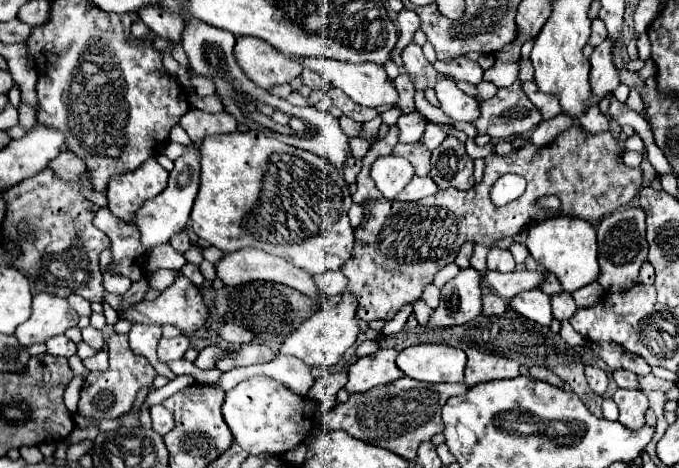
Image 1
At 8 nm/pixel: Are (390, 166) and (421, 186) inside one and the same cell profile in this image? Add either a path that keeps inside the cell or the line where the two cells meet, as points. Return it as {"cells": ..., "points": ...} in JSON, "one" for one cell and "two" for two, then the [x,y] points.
{"cells":"two","points":[[396,200],[399,193],[416,176]]}

